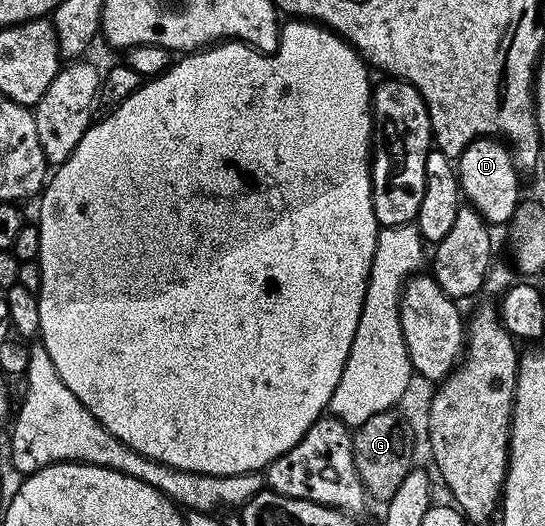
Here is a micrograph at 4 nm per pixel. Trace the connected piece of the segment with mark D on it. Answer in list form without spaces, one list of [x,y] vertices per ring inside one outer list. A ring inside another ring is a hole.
[[[498,137],[474,139],[457,156],[457,170],[462,198],[481,216],[484,222],[488,225],[510,224],[513,213],[521,202],[521,194],[519,195],[521,172],[515,166],[511,148]]]

